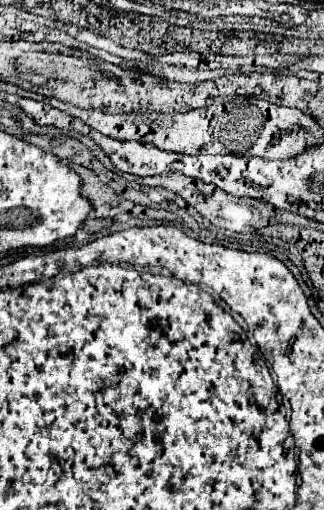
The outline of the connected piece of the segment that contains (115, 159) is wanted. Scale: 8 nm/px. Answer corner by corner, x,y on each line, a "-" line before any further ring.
88,131
88,135
102,147
102,151
110,157
112,165
122,173
132,173
138,177
152,177
158,175
158,167
174,167
174,161
178,163
178,157
174,159
174,153
168,159
158,159
158,147
150,143
138,143
138,141
116,141
112,137
106,137
98,131

